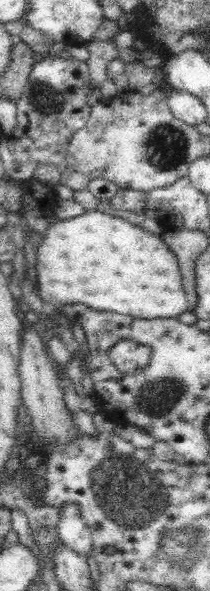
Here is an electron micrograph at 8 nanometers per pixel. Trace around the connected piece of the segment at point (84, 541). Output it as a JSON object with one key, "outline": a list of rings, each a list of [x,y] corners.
{"outline":[[[66,504],[58,510],[58,522],[55,527],[58,532],[58,538],[67,547],[79,551],[79,554],[85,555],[92,551],[92,540],[89,527],[77,505]]]}

